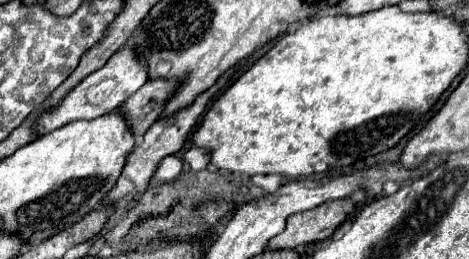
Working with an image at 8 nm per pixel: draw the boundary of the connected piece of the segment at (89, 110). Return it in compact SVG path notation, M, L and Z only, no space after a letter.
M126 46L126 48L118 50L106 62L106 66L92 72L74 90L70 90L70 94L60 102L60 106L46 112L38 120L36 132L46 134L46 132L52 132L52 130L56 130L56 128L60 128L60 126L64 126L68 122L74 122L74 120L92 120L96 116L102 116L102 114L122 106L146 80L148 80L148 64L134 52L134 48Z

